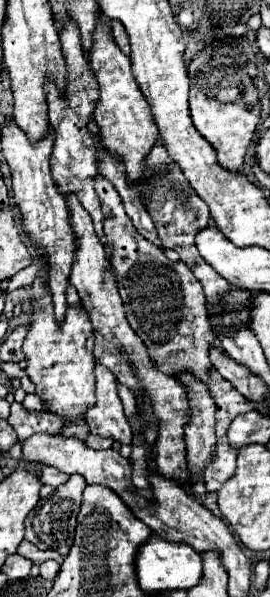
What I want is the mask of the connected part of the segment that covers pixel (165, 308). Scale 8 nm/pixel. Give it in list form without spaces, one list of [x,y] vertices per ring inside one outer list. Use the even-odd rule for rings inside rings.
[[[103,175],[93,177],[97,197],[103,209],[103,231],[113,249],[113,269],[119,283],[119,293],[125,305],[127,321],[133,331],[143,339],[149,349],[151,359],[157,367],[167,375],[177,375],[179,371],[193,371],[197,379],[207,383],[215,403],[217,403],[217,459],[207,467],[203,479],[207,491],[217,491],[221,485],[231,479],[235,473],[235,451],[227,443],[227,427],[231,419],[239,413],[253,411],[251,403],[227,381],[223,379],[209,361],[209,347],[221,347],[217,335],[209,327],[209,315],[205,307],[205,295],[201,283],[189,271],[185,263],[173,263],[165,257],[163,249],[147,241],[143,235],[137,233],[129,215],[123,209],[121,197],[113,183]],[[121,257],[121,265],[119,265]]]

